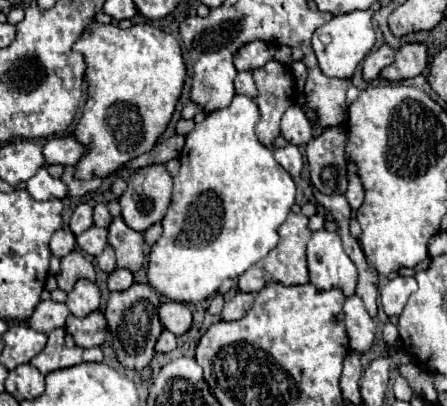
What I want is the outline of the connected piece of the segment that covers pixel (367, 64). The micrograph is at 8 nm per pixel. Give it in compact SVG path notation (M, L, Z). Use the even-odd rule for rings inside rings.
M383 44L381 48L377 48L375 52L367 54L365 62L363 62L363 78L365 80L375 80L379 76L379 72L385 66L391 66L395 62L395 50L389 44Z

